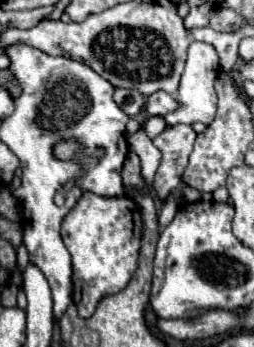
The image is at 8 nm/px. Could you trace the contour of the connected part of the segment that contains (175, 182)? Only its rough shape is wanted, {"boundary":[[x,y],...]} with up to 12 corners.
{"boundary":[[169,126],[153,140],[163,152],[153,180],[157,198],[179,186],[197,134]]}

